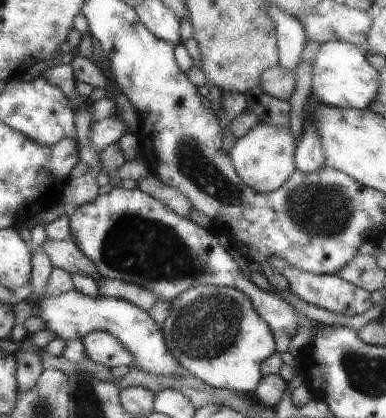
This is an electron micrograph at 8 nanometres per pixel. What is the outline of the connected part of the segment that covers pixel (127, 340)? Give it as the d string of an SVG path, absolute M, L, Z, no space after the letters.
M75 288L59 295L54 295L47 290L41 298L36 299L34 296L32 293L28 298L33 310L32 316L42 318L46 322L46 329L54 331L62 340L82 340L88 333L106 331L133 353L135 363L130 368L163 377L179 377L186 373L183 366L169 351L161 326L148 315L147 311L138 308L135 304L106 295L93 297Z

